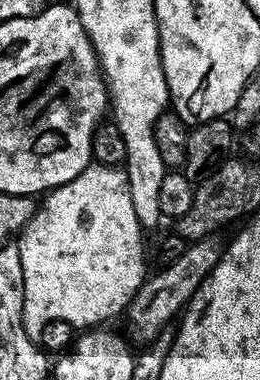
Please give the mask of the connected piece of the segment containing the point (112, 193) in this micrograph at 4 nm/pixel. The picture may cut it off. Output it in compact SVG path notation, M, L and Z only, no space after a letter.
M92 162L88 164L85 171L77 174L77 178L73 178L46 193L42 197L41 203L36 207L33 218L23 228L17 240L19 253L21 254L21 274L25 278L23 325L27 333L33 338L38 338L41 334L41 326L45 326L45 322L53 322L54 320L69 322L72 329L75 330L87 330L92 326L102 325L99 324L102 320L113 319L118 312L119 315L126 313L128 306L131 304L131 299L137 294L137 290L143 285L145 279L145 271L143 272L143 235L145 235L145 229L137 218L137 210L133 210L133 198L130 197L127 174L122 167L110 168L104 164Z

